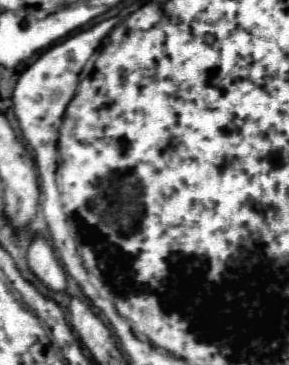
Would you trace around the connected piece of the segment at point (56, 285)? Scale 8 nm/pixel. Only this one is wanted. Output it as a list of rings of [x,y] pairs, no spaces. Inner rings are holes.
[[[40,233],[34,235],[28,247],[28,265],[46,287],[50,287],[52,291],[64,291],[66,273],[62,265],[58,263],[54,249],[48,245],[46,237]]]

